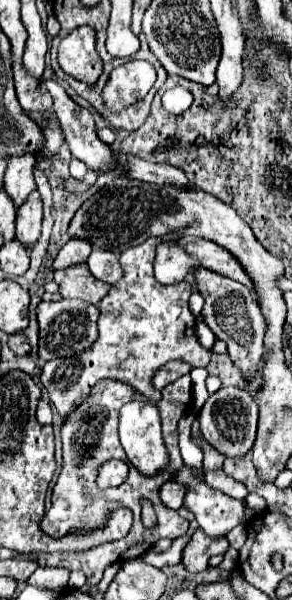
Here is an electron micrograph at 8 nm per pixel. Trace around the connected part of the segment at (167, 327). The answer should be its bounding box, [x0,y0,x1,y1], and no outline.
[42,238,210,418]

